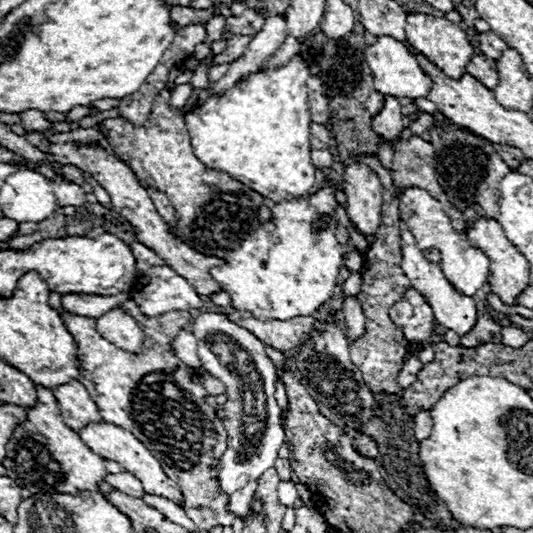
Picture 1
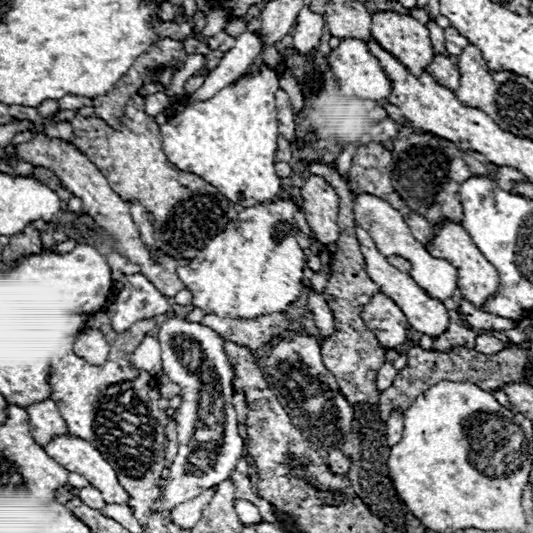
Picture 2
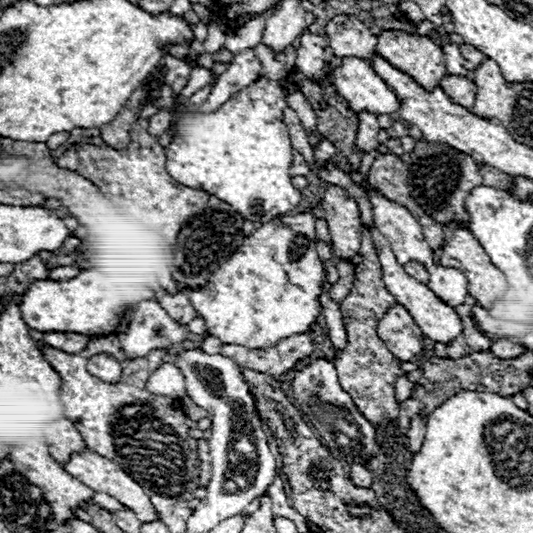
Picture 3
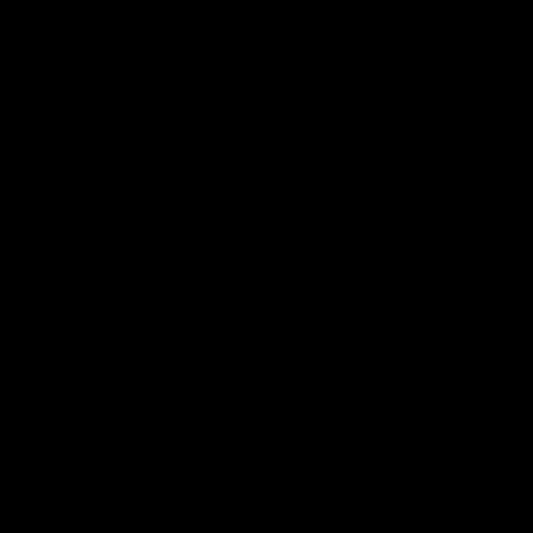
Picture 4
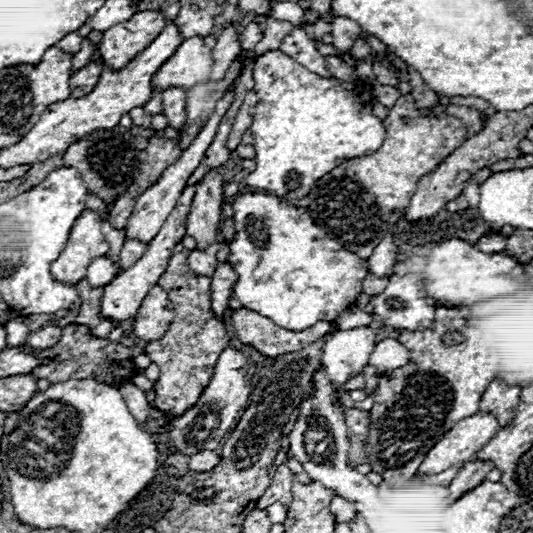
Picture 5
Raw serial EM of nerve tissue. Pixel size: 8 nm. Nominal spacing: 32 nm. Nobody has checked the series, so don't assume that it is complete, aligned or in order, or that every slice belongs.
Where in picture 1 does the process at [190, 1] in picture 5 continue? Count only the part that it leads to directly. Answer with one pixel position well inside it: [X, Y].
[381, 16]

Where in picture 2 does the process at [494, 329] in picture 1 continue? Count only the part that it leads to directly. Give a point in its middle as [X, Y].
[457, 335]

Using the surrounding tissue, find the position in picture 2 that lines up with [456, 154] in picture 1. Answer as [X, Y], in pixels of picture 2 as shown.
[416, 161]

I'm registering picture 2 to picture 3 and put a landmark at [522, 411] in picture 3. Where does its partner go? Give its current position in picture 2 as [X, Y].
[500, 403]

